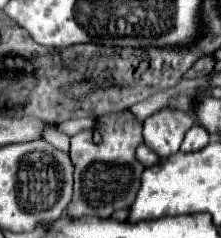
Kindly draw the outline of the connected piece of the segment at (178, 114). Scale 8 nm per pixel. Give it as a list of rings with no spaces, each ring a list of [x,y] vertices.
[[[163,108],[149,116],[143,124],[143,142],[159,158],[169,158],[179,152],[185,132],[193,126],[193,118],[183,110]]]

